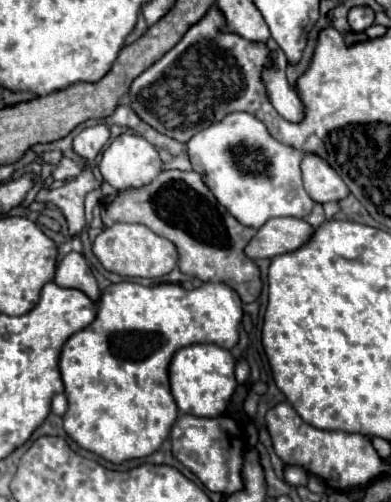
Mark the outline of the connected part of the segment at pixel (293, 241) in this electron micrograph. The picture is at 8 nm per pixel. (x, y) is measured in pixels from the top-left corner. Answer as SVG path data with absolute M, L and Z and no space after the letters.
M295 217L269 219L249 241L245 253L251 259L265 259L265 257L271 259L283 253L291 253L291 249L299 249L299 245L311 241L311 233L313 227L305 219Z

